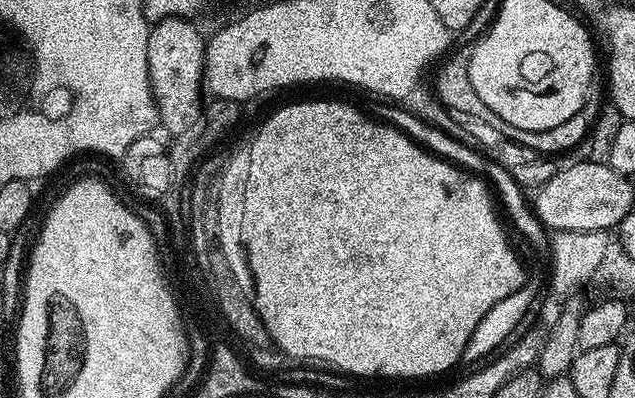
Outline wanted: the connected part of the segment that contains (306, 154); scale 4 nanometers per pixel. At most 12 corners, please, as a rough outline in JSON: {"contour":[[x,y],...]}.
{"contour":[[345,101],[248,142],[282,354],[429,377],[527,283],[483,182]]}

